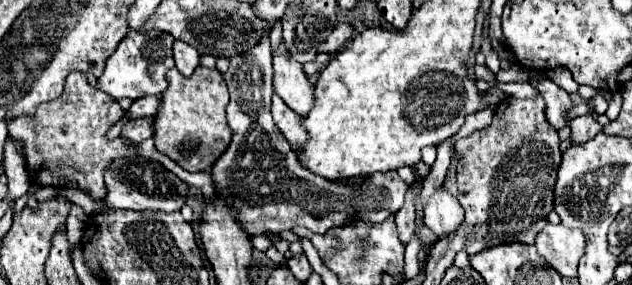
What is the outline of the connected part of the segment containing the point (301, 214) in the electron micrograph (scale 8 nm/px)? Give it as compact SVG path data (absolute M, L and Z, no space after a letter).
M262 40L254 50L250 50L250 52L246 52L246 56L242 56L242 58L230 58L230 68L228 68L228 72L224 74L224 80L226 80L226 84L228 84L228 90L230 90L230 104L228 104L228 124L230 124L230 128L232 128L232 132L234 132L234 138L232 138L232 142L230 142L230 146L226 148L226 152L212 164L212 168L210 168L210 174L212 174L212 182L214 182L214 190L216 190L216 194L236 212L236 220L238 220L238 224L242 226L242 230L246 232L246 234L264 234L266 230L270 230L270 232L282 232L282 230L290 230L290 228L294 228L294 226L306 226L308 230L312 230L312 232L326 232L326 230L330 230L330 228L334 228L334 226L342 226L342 224L346 224L348 222L348 218L360 218L360 220L366 220L366 222L382 222L382 220L386 220L392 212L398 212L400 210L400 206L402 206L402 202L404 202L404 192L406 192L406 184L404 184L404 180L396 174L396 172L378 172L378 174L374 174L374 176L370 176L364 184L362 184L362 188L358 186L358 188L350 188L350 186L342 186L342 184L332 184L330 180L326 180L326 178L322 178L322 176L316 176L316 174L310 174L306 168L302 168L302 164L300 164L300 160L298 160L298 156L290 150L290 144L288 144L288 140L282 136L282 132L278 132L278 126L274 124L274 120L272 120L272 112L270 112L270 98L272 98L272 52L270 52L270 40Z

